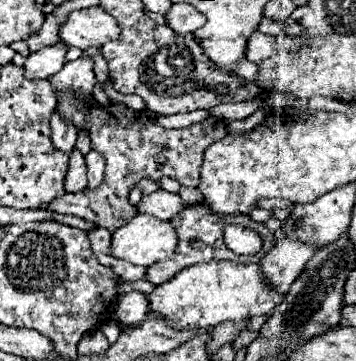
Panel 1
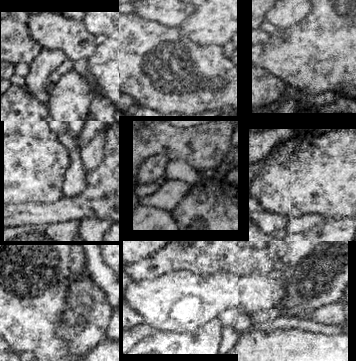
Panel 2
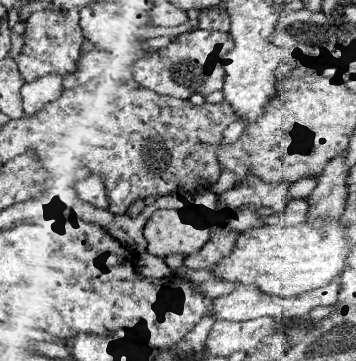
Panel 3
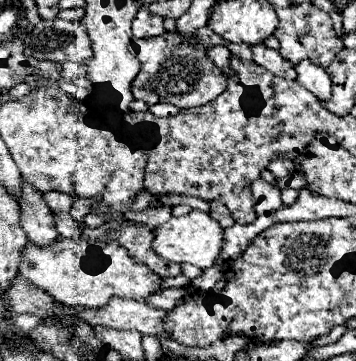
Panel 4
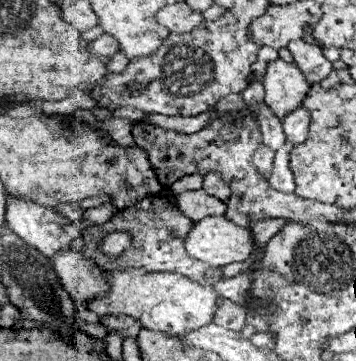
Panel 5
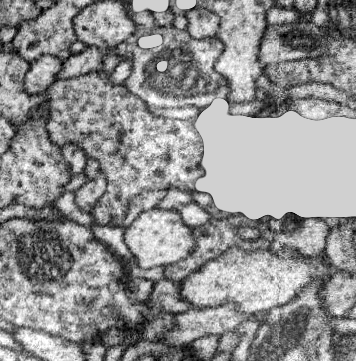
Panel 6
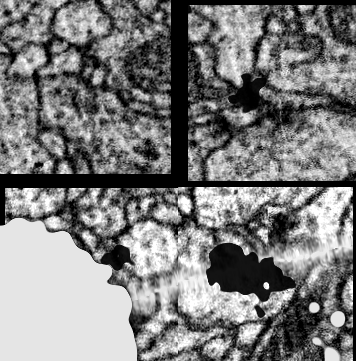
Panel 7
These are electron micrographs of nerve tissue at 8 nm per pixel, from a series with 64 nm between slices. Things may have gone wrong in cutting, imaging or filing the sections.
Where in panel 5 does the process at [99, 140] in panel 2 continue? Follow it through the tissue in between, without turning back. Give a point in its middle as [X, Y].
[263, 157]

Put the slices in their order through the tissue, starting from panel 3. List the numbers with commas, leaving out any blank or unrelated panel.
3, 4, 6, 7, 1, 5, 2

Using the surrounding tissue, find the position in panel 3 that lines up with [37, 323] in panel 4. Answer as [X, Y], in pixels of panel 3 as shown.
[320, 315]

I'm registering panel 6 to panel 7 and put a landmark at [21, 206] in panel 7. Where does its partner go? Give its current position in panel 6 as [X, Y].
[24, 197]

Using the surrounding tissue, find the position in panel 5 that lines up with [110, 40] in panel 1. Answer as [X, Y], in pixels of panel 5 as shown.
[245, 40]

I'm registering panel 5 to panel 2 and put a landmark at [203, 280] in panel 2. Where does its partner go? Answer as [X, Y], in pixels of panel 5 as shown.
[156, 287]

